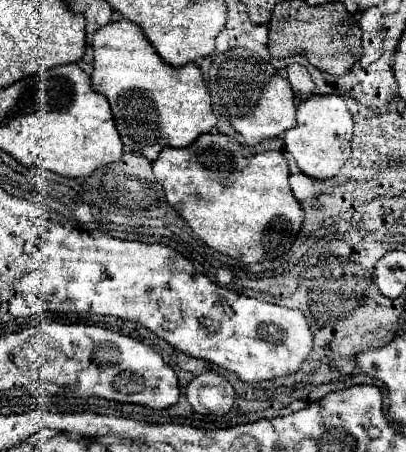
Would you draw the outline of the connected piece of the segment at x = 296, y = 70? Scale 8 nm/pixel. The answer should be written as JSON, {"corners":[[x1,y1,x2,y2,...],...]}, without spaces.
{"corners":[[291,63,291,65,287,65,285,71,287,71,287,79,289,79,291,87,293,87,293,93,295,93,295,97,299,101,303,101,311,93,315,93,315,83,313,83,313,79,311,79,311,75,309,75,305,65]]}

